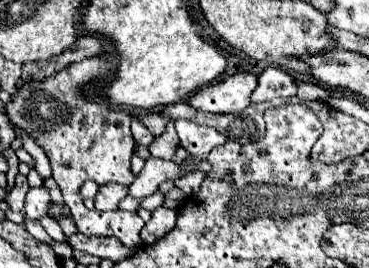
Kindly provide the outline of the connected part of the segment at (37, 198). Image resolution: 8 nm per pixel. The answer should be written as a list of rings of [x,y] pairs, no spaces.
[[[38,186],[38,188],[28,190],[24,212],[30,220],[38,220],[42,216],[48,216],[48,206],[50,206],[50,194],[48,194],[46,186]]]

